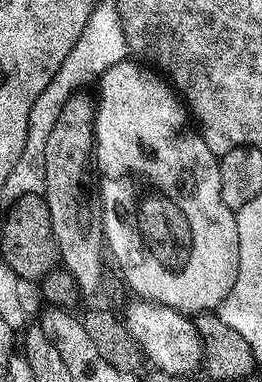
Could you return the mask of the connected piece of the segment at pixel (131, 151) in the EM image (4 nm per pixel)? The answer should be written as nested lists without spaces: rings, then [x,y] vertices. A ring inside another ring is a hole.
[[[126,58],[123,62],[119,62],[115,66],[111,66],[111,70],[107,70],[101,75],[101,79],[96,81],[97,88],[97,106],[95,102],[95,111],[93,113],[93,148],[91,151],[91,160],[95,165],[95,188],[99,193],[99,207],[101,209],[101,229],[105,235],[105,248],[113,255],[115,263],[121,267],[121,276],[129,283],[129,288],[142,300],[153,300],[156,304],[163,306],[171,306],[177,312],[186,314],[200,314],[203,312],[213,312],[221,303],[223,298],[227,298],[227,294],[231,294],[231,286],[235,286],[235,274],[239,274],[239,226],[237,225],[237,213],[234,209],[227,206],[227,202],[223,202],[223,194],[219,190],[219,166],[221,161],[219,157],[207,146],[207,142],[203,142],[200,131],[191,123],[191,117],[181,99],[177,95],[172,84],[165,79],[164,76],[158,74],[152,67],[146,66],[144,63],[138,62],[133,58]]]

